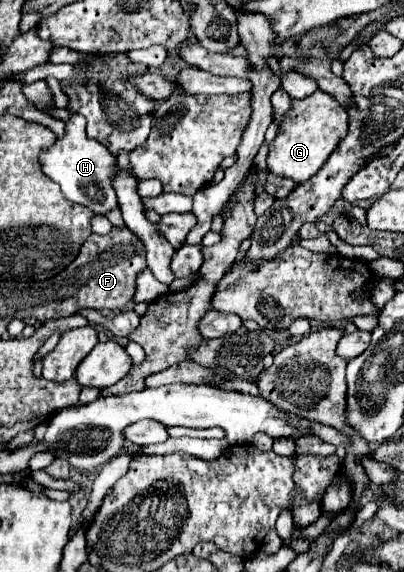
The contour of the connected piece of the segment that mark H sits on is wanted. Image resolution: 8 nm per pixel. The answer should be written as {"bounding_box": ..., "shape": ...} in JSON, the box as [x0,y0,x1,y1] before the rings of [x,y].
{"bounding_box":[39,115,115,215],"shape":[[[73,115],[65,121],[65,135],[57,137],[49,149],[43,149],[39,159],[43,175],[59,183],[69,201],[89,207],[95,215],[107,215],[115,207],[115,189],[111,185],[115,157],[99,141],[91,141],[85,135],[85,119],[81,115]]]}

